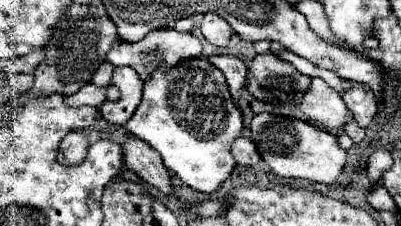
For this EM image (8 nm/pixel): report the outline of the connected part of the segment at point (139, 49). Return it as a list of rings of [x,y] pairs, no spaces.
[[[159,28],[159,30],[149,32],[139,42],[119,40],[109,50],[107,62],[111,62],[111,64],[127,64],[127,66],[137,70],[141,80],[145,80],[151,74],[153,66],[157,66],[157,58],[165,58],[169,64],[173,64],[173,62],[179,62],[181,58],[195,58],[195,56],[201,56],[201,40],[197,36],[193,36],[191,32],[177,32],[177,30],[171,30],[171,28]]]

